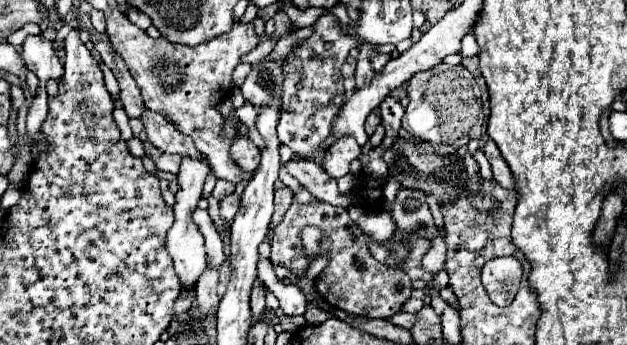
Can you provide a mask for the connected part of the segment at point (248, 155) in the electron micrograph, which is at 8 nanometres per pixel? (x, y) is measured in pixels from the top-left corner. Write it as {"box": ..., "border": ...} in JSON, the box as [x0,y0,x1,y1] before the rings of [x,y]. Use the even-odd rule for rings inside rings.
{"box":[230,136,258,172],"border":[[[248,136],[236,138],[230,152],[234,154],[238,166],[242,166],[246,172],[254,172],[258,168],[258,146]]]}

